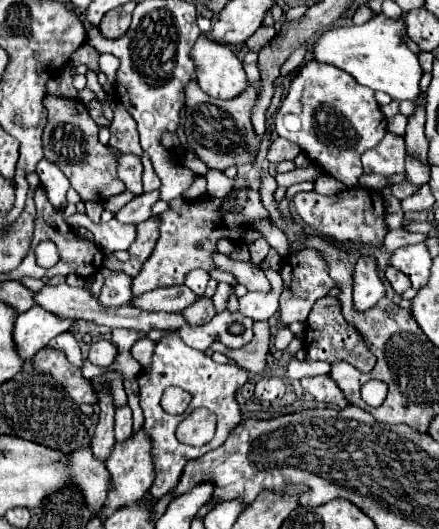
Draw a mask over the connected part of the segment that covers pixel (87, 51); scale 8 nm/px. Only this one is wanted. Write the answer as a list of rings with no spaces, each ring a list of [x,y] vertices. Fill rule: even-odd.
[[[82,44],[74,56],[72,56],[72,66],[78,66],[78,64],[86,64],[90,70],[98,72],[98,52],[90,46],[90,44]]]

